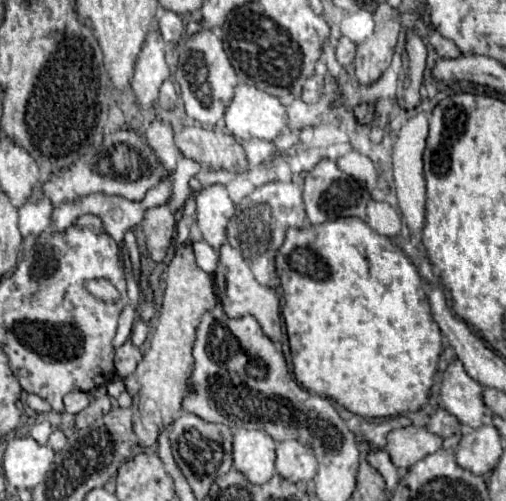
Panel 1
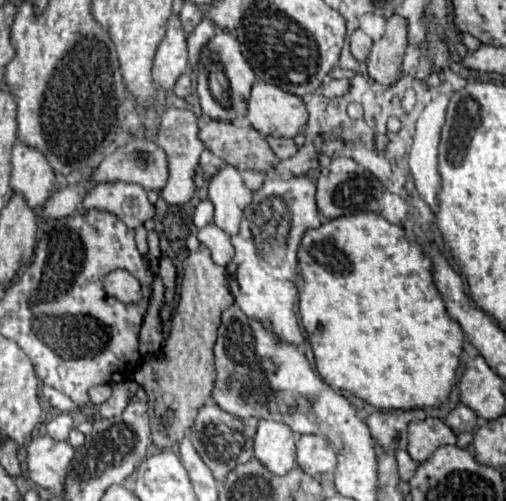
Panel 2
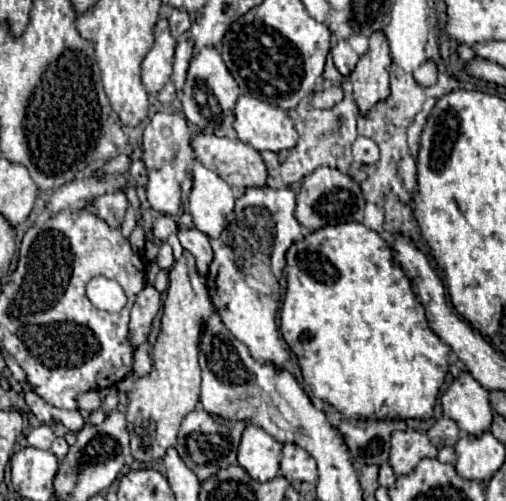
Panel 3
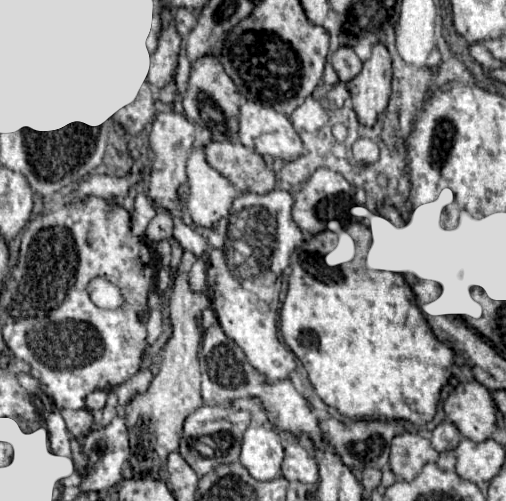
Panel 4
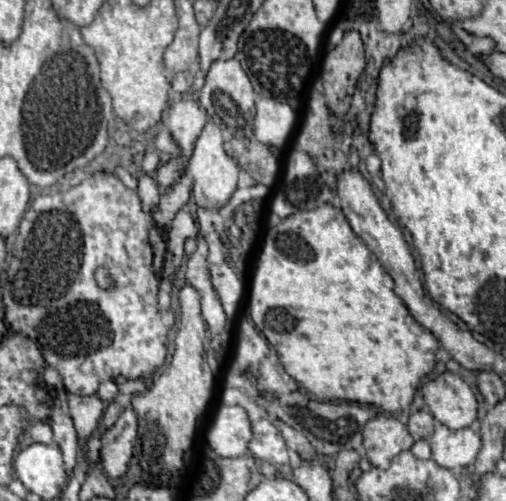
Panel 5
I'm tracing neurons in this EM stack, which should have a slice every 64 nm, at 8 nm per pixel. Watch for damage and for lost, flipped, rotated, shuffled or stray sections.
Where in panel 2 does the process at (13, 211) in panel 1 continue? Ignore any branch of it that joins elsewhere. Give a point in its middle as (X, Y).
(15, 234)

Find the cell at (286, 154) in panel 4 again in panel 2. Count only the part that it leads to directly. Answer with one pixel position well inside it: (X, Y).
(273, 111)

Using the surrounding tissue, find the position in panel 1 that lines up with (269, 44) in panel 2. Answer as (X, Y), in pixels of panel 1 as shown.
(253, 52)

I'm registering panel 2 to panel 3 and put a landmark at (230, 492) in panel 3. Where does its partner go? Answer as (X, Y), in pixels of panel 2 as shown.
(249, 484)

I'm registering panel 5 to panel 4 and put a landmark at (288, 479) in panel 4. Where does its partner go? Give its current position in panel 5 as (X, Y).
(254, 457)

